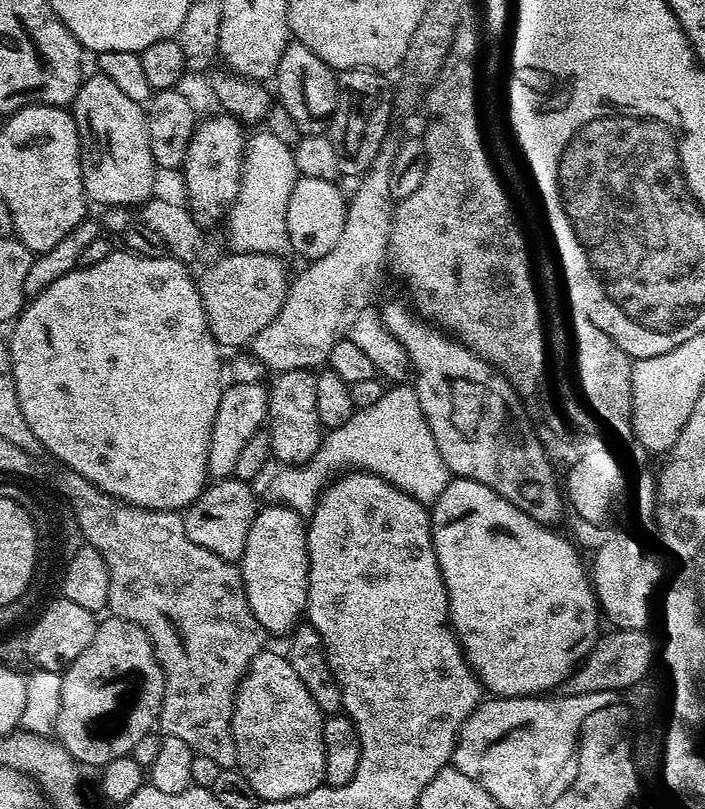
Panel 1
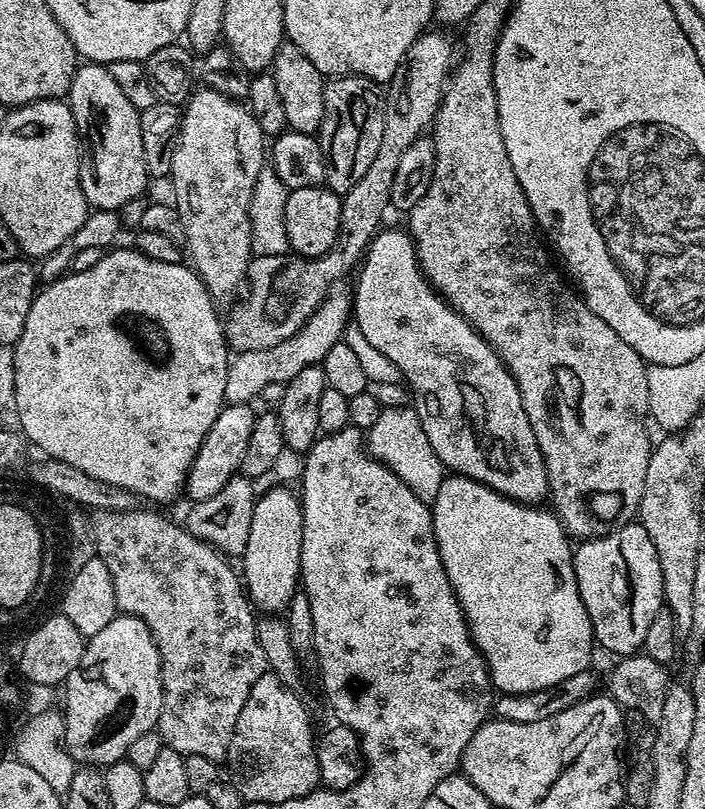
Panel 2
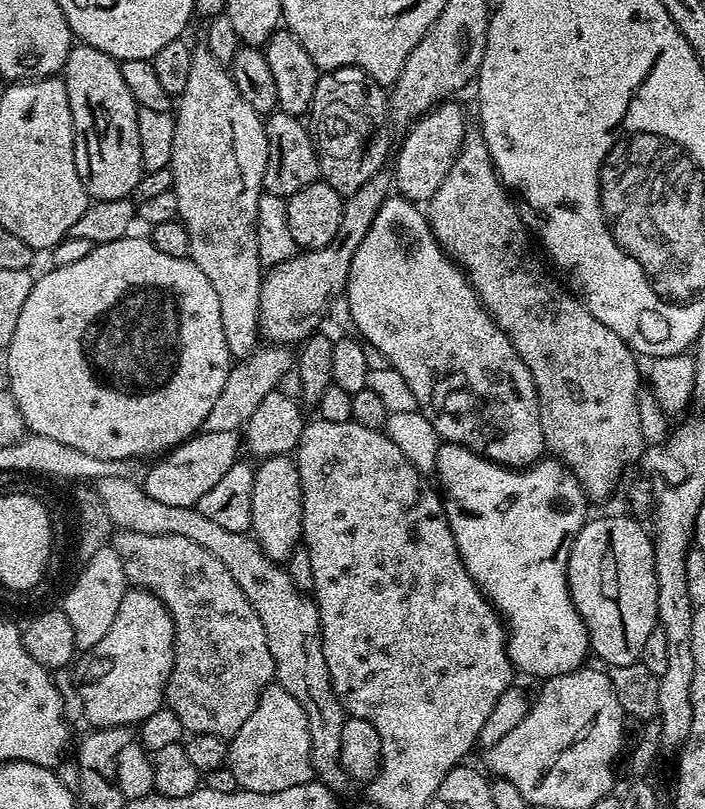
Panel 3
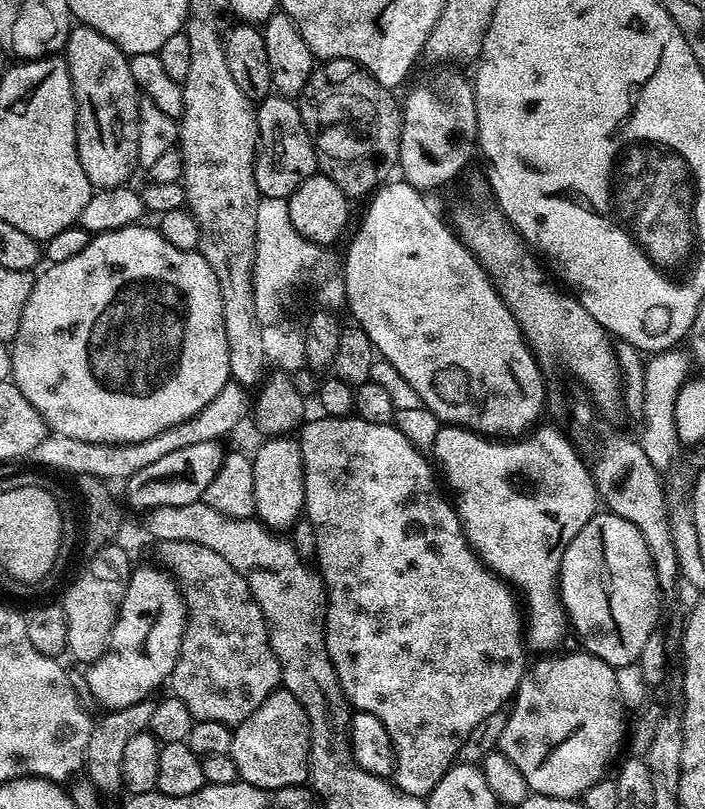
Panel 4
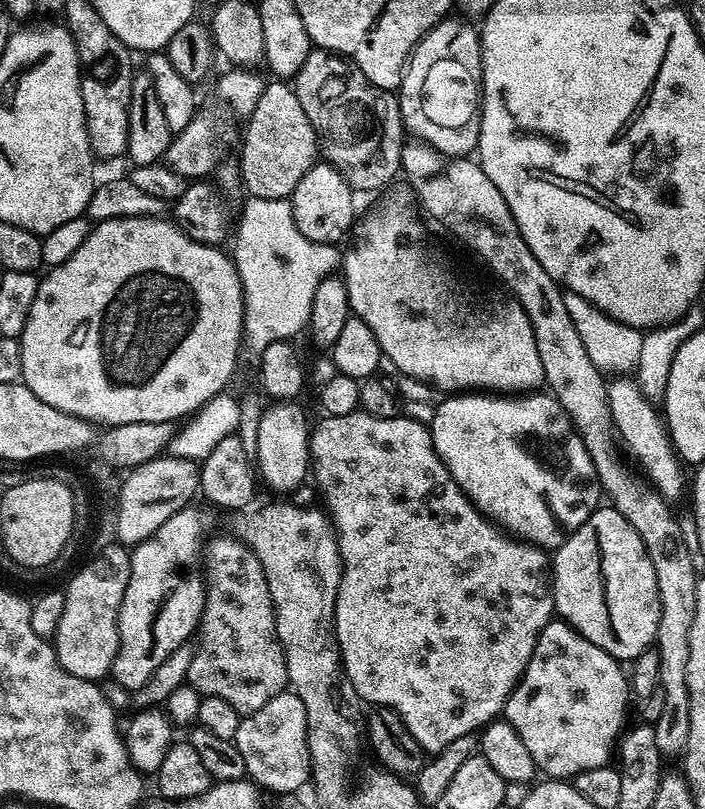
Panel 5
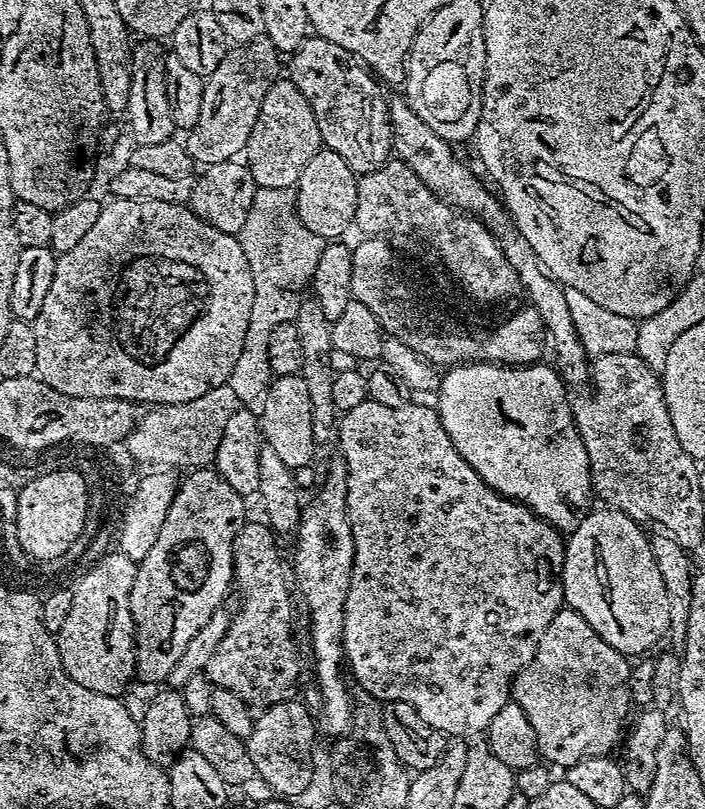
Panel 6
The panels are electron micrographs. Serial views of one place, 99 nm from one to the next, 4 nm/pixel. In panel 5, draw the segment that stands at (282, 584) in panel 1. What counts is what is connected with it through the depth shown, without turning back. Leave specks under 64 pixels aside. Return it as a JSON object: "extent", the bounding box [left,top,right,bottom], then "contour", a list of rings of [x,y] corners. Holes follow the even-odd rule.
{"extent":[255,402,310,492],"contour":[[[276,402],[265,407],[262,422],[258,422],[258,446],[255,467],[258,476],[276,492],[292,492],[310,476],[310,420],[296,402]]]}

